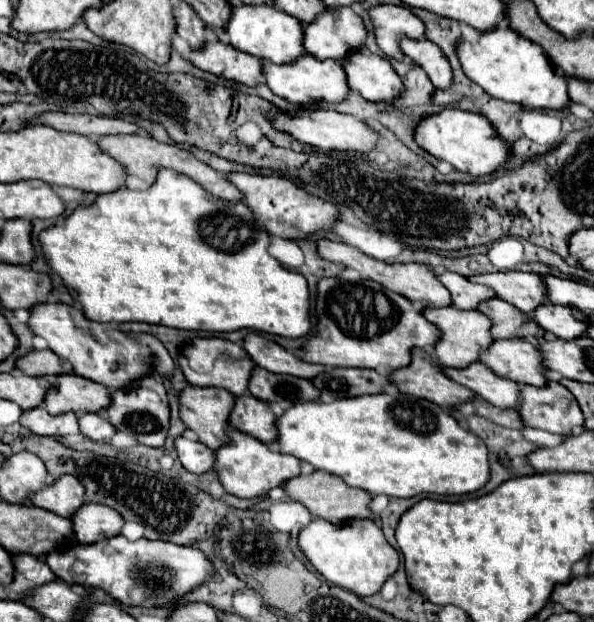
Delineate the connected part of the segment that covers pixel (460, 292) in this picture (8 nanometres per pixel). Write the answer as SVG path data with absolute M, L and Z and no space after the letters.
M449 270L437 272L437 280L451 292L453 306L461 310L475 310L477 302L493 298L493 290L489 290L487 286L471 284L465 276L449 272Z

